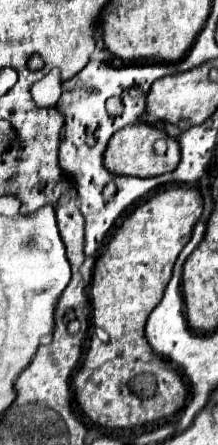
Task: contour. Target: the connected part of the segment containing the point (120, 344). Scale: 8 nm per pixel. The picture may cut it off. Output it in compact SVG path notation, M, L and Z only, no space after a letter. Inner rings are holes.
M166 190L126 216L104 254L96 260L92 274L92 318L94 326L108 334L108 342L90 342L86 360L74 376L78 406L94 424L106 428L134 428L144 422L168 418L184 408L188 388L178 370L152 352L144 338L144 324L146 316L158 306L164 286L172 276L172 266L192 236L200 214L202 198L198 190ZM140 374L152 374L156 378L156 392L148 398L136 396L130 388L130 382Z

